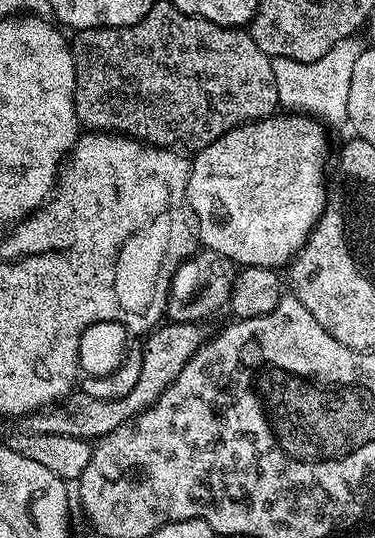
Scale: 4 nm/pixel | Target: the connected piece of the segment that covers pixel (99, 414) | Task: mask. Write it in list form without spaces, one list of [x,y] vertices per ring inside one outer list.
[[[166,322],[148,332],[146,343],[143,343],[143,370],[139,373],[139,381],[131,389],[131,393],[119,397],[115,401],[99,401],[99,397],[91,397],[86,391],[74,390],[64,401],[38,411],[27,419],[27,429],[31,433],[55,433],[76,439],[96,441],[119,429],[119,425],[132,423],[138,415],[155,401],[179,377],[183,365],[187,365],[194,353],[206,342],[207,335],[201,332],[201,323]]]

